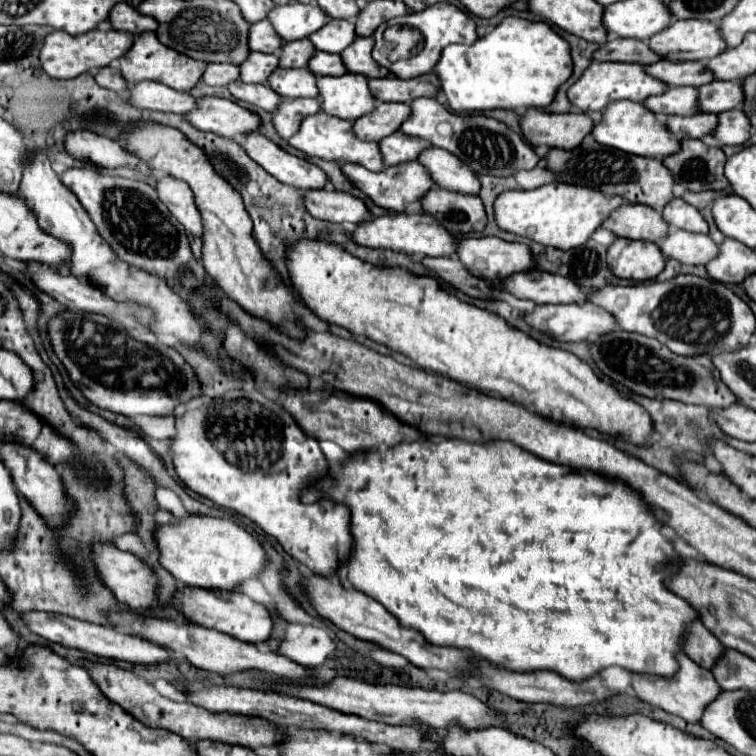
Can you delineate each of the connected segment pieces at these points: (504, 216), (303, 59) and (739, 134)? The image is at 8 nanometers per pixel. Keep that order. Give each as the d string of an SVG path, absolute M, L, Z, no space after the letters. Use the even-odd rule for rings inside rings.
M550 183L532 191L504 191L494 203L496 221L504 231L528 237L546 247L556 247L568 251L572 247L584 245L590 235L608 219L608 215L624 203L622 197L608 197L602 191L568 185Z
M300 39L300 41L290 41L282 47L280 55L280 67L306 67L310 57L314 55L314 45L310 39Z
M730 109L718 115L720 123L714 131L724 145L744 145L750 139L750 119L744 115L742 109Z

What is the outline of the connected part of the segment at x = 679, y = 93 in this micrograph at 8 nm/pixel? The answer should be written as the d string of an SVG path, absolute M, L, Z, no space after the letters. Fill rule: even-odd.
M670 87L662 95L648 97L646 107L656 115L696 115L698 89L696 87Z

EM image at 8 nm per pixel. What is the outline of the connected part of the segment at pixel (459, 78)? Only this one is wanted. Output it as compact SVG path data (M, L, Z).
M506 17L474 45L448 45L436 65L448 105L456 111L488 111L548 107L562 83L572 75L570 45L544 21Z

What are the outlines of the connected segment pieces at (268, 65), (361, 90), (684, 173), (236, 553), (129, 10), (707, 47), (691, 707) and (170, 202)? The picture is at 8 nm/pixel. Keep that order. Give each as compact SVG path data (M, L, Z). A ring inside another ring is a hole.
M252 51L250 57L240 65L244 83L266 83L268 77L278 69L278 57Z
M346 73L342 77L318 79L322 109L328 115L356 121L376 107L376 99L368 89L368 77L358 73Z
M682 139L682 149L662 159L676 183L690 191L724 191L730 183L724 175L726 155L698 139Z
M188 515L176 523L158 523L154 531L158 563L178 581L190 587L234 591L244 579L256 577L264 567L264 549L260 543L230 519L210 515Z
M118 3L110 11L110 23L118 31L126 31L126 33L134 33L134 35L142 35L144 31L156 31L158 29L158 21L154 17L146 17L146 15L138 13L128 3Z
M698 19L674 21L650 39L650 47L668 61L708 61L726 49L718 25Z
M678 653L676 659L678 659L678 671L672 677L634 673L632 675L632 689L642 701L656 705L668 713L674 713L674 715L686 719L688 723L700 723L704 707L716 699L716 695L720 693L720 687L718 687L716 679L712 677L712 671L698 667L688 655Z
M160 175L156 181L158 199L170 209L170 213L186 227L188 233L202 237L202 219L194 203L194 195L184 181L172 175Z

